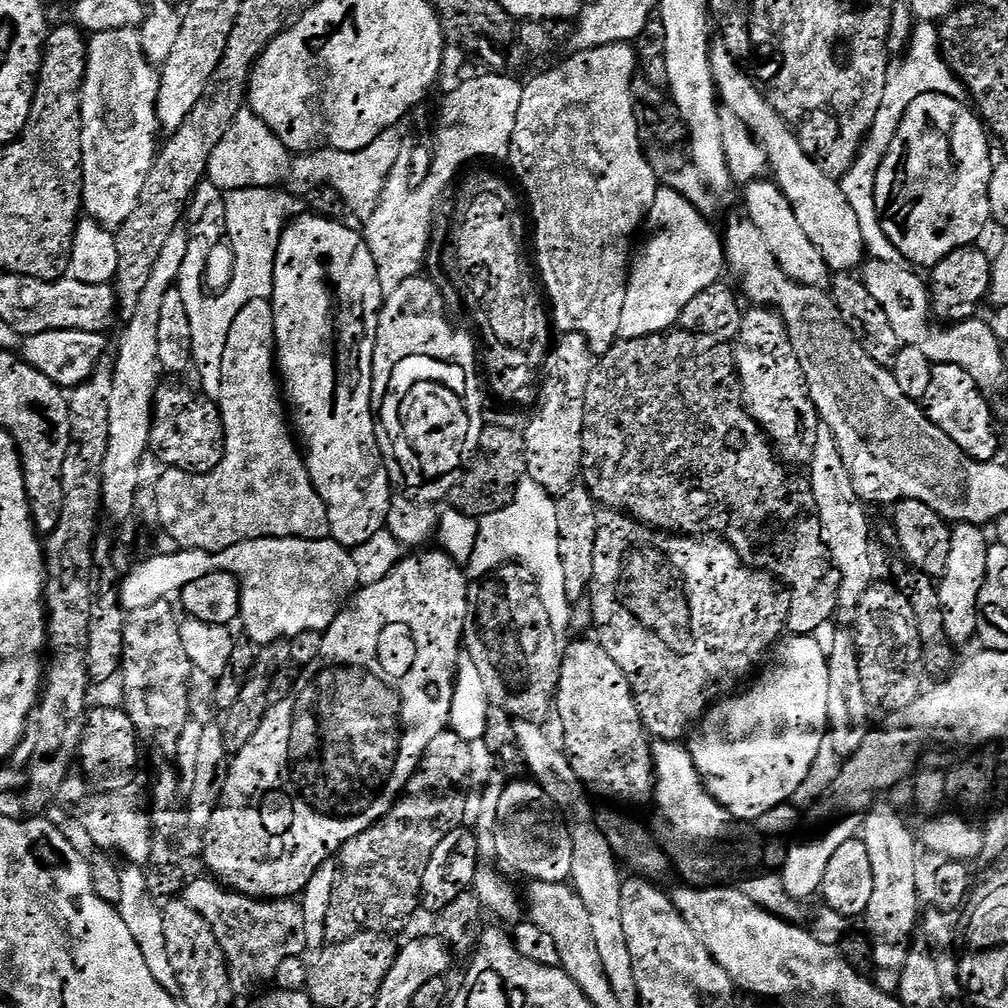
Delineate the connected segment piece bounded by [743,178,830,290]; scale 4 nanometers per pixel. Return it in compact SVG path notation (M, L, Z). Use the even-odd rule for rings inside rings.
M768 178L753 180L743 189L744 208L748 219L758 226L758 231L763 235L764 241L770 245L770 254L778 262L778 266L794 282L810 288L827 289L830 284L830 269L827 262L818 254L818 246L806 238L806 233L801 229L794 216L794 210L779 186Z

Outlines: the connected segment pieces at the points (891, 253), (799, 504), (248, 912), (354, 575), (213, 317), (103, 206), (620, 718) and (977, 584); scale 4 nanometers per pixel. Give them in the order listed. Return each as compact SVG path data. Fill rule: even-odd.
M919 21L913 27L911 41L901 59L903 60L899 65L896 62L889 65L886 90L882 94L882 106L878 106L878 114L874 114L872 128L868 131L860 155L850 166L848 173L838 180L842 194L846 194L846 202L850 202L850 206L854 206L854 214L858 214L858 226L862 226L862 238L867 255L873 260L897 266L905 263L904 255L897 250L894 242L890 242L890 238L886 238L876 209L876 175L880 164L890 150L890 142L894 142L894 134L906 110L910 110L910 102L914 102L914 98L922 94L942 94L963 101L966 96L963 82L954 75L940 51L939 27L935 23Z
M679 330L655 332L653 336L633 340L617 339L615 346L607 354L599 357L592 366L584 399L582 450L584 457L580 466L583 487L596 499L597 505L605 509L623 512L624 515L639 520L641 524L669 534L683 534L693 538L711 534L728 543L748 567L756 569L757 572L767 572L780 582L786 582L792 573L804 575L808 568L816 568L816 564L820 564L820 556L829 556L828 545L822 538L822 522L811 487L795 488L794 485L788 484L788 476L784 473L785 465L778 459L772 441L744 406L744 391L740 385L736 353L731 343L715 340L706 334Z
M189 883L182 899L206 918L211 932L218 939L231 976L231 988L237 996L257 993L264 984L276 977L279 966L290 957L301 957L306 951L304 916L301 905L293 899L255 900L252 897L214 885L212 894L202 894L202 886Z
M331 538L250 539L249 542L240 542L220 552L185 548L170 553L158 552L156 556L133 563L130 574L124 576L118 586L120 605L126 612L145 609L179 595L182 589L196 579L206 578L207 574L216 572L229 572L240 581L240 626L247 634L245 637L260 648L278 639L289 640L302 633L324 632L360 586L357 565L351 551Z
M279 187L243 188L227 193L227 197L226 240L227 243L232 243L232 277L229 278L228 285L217 296L207 296L204 293L205 249L200 246L189 247L178 281L182 302L186 302L186 314L190 314L192 368L200 379L199 391L214 401L219 401L220 398L222 353L226 351L226 337L230 335L234 318L238 318L238 310L242 310L246 302L269 299L274 290L274 262L280 239L290 220L288 211L292 208L291 198L293 199Z
M135 27L102 30L101 32L91 33L87 37L88 57L86 58L86 68L84 70L84 84L80 87L80 133L82 134L82 178L84 179L84 203L83 211L91 219L96 220L103 228L115 230L134 214L138 206L138 198L142 194L142 186L146 186L146 178L152 169L152 163L156 160L158 151L158 139L156 132L161 129L160 124L156 121L156 99L160 89L160 74L155 64L149 64L145 59L143 50L139 44L139 34Z
M595 639L576 640L567 645L560 661L560 681L554 701L555 715L560 715L560 724L564 727L562 747L574 774L584 783L593 797L605 796L605 801L633 800L644 804L653 799L656 791L656 774L652 766L652 740L644 728L638 714L636 700L632 696L632 687L622 674L618 662L606 654L606 650Z
M958 524L952 528L950 558L946 562L944 575L939 577L940 605L946 614L946 634L953 646L968 644L977 639L976 607L978 594L986 582L986 558L990 540L984 537L985 529L979 524Z

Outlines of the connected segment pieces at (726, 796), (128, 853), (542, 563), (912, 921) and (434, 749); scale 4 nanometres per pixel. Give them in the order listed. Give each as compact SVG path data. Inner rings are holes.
M789 635L779 645L779 652L780 661L773 668L765 667L751 681L752 688L745 687L733 695L725 696L723 700L717 700L704 713L704 719L699 721L698 727L691 733L692 741L690 736L686 744L688 752L694 758L698 774L704 779L706 790L736 822L758 822L770 810L774 810L780 804L789 803L798 786L805 782L814 760L826 744L826 733L829 731L828 656L822 654L822 649L813 635Z
M69 774L66 782L62 782L58 804L73 816L71 819L75 823L80 824L90 834L97 849L117 857L125 856L129 865L144 866L152 860L152 821L149 813L140 812L139 806L130 797L131 795L123 792L97 792L90 787L83 775Z
M527 478L516 487L507 507L479 517L476 542L466 566L471 579L480 579L511 562L527 568L537 578L539 598L549 615L554 636L558 641L565 641L572 628L573 609L566 598L566 578L559 557L556 500L544 487Z
M877 802L868 809L864 816L862 839L866 846L866 854L870 854L870 867L874 870L874 895L870 897L870 906L866 906L862 917L866 935L872 941L872 966L876 987L889 994L899 993L902 982L902 970L906 966L906 958L910 951L908 943L912 935L917 935L918 921L922 916L920 896L916 893L916 848L918 840L904 825L904 820L885 802Z
M451 730L438 734L384 819L344 844L338 853L336 885L326 913L328 944L346 942L360 932L397 934L411 922L416 908L418 912L421 907L422 874L426 874L430 854L450 830L462 825L473 772L469 741Z

